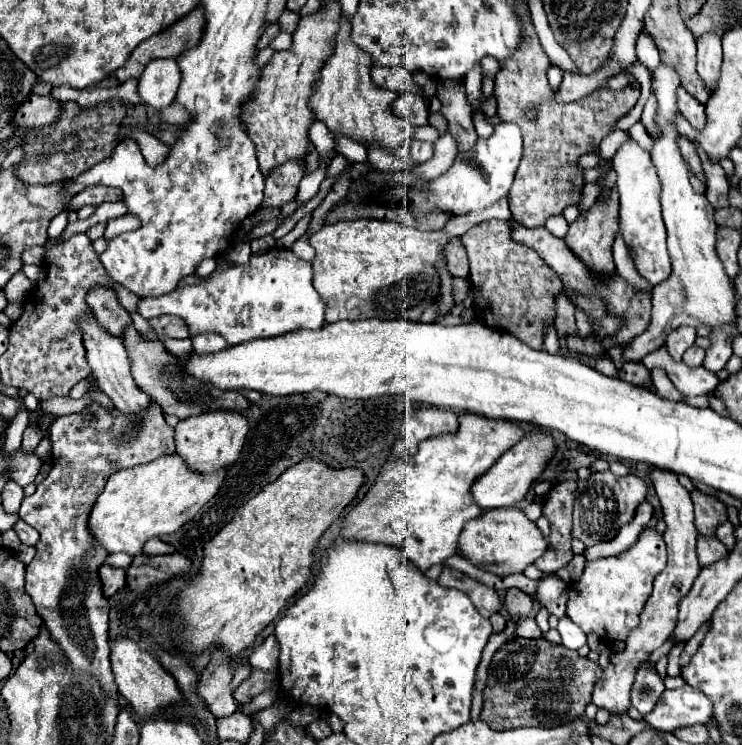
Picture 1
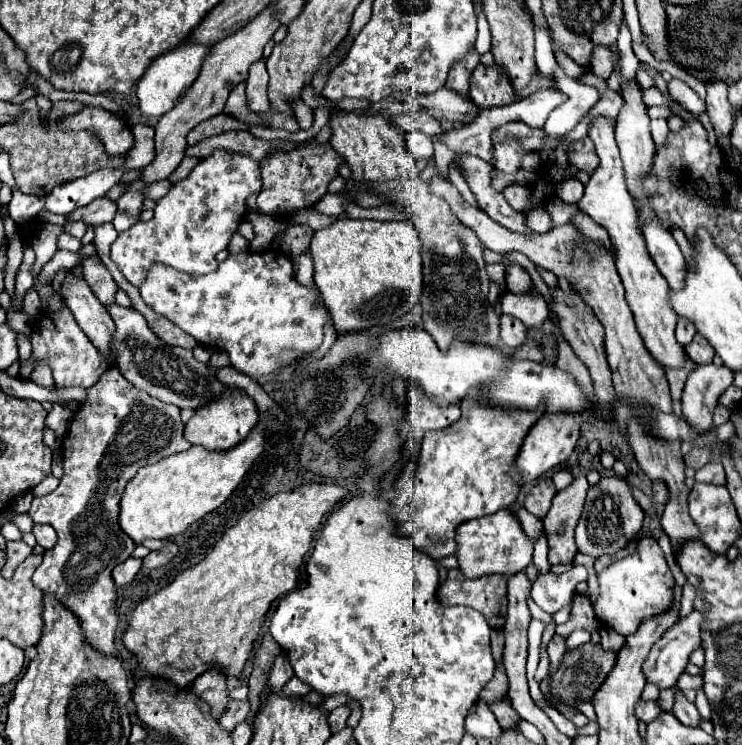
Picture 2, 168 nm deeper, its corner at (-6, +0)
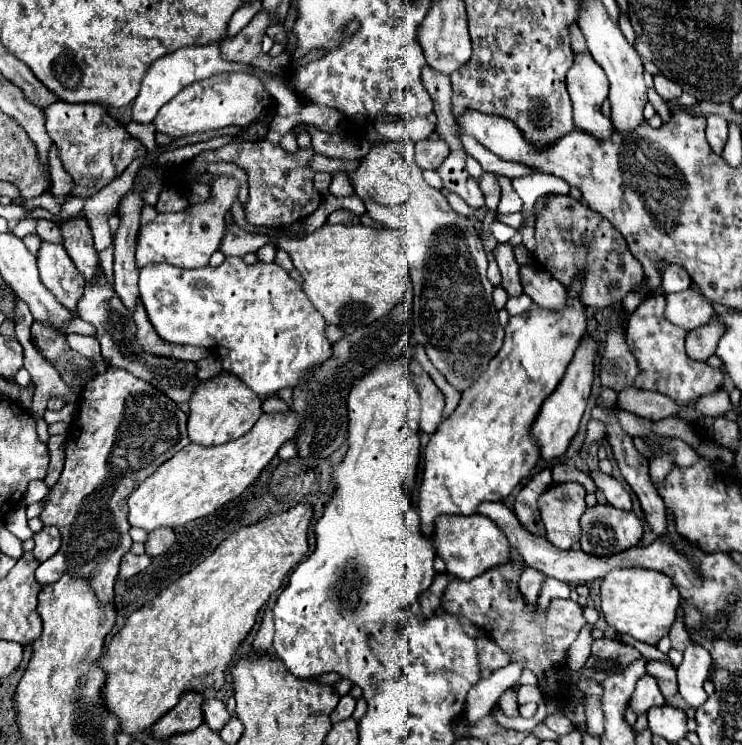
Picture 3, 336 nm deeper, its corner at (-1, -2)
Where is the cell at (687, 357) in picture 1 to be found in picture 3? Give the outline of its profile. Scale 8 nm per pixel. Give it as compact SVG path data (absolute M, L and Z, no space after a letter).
M711 319L709 323L689 331L687 339L685 339L687 355L695 361L707 361L717 349L717 339L721 339L723 329L725 327L721 327L721 323L717 323L717 319Z

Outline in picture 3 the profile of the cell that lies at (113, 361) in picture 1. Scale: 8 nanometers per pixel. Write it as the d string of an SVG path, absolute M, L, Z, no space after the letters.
M41 241L41 247L35 257L43 285L59 299L61 305L75 313L77 301L83 295L85 277L71 263L63 243Z

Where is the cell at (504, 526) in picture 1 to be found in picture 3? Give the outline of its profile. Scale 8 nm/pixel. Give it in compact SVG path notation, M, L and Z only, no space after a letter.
M473 513L473 515L439 515L435 519L435 529L433 529L433 545L435 553L445 561L447 573L455 575L461 581L469 581L487 569L507 563L511 559L511 545L505 539L503 531L493 525L491 519Z

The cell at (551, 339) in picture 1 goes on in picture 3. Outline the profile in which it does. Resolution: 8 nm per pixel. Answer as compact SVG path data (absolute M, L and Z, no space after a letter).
M519 295L519 297L511 297L511 299L507 301L507 311L509 311L509 315L519 315L519 313L527 311L531 303L533 303L533 301L531 301L531 299L527 297L527 295Z

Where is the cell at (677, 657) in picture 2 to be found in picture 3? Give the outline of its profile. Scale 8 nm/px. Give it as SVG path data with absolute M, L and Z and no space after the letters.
M645 675L637 681L637 687L631 695L631 701L629 701L629 707L641 715L641 713L647 713L651 707L657 707L657 705L663 705L665 699L659 691L659 685L657 685L657 679Z

